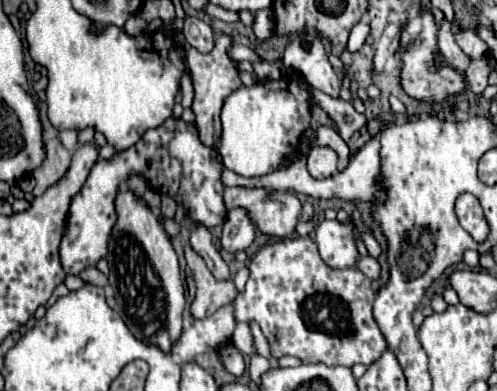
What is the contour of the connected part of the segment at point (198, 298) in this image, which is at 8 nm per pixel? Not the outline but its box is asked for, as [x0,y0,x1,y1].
[185,247,237,319]

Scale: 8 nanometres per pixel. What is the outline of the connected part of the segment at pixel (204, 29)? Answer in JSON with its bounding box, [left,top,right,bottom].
[183,17,213,53]

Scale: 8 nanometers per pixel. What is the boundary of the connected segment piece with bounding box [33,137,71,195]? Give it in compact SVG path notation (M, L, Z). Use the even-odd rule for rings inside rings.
M53 137L53 139L45 141L43 165L33 171L33 177L37 179L33 195L43 195L47 187L57 183L65 175L69 163L71 163L71 151L67 151L61 145L59 137Z

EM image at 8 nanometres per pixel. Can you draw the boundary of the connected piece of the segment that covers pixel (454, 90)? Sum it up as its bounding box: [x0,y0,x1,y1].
[397,13,467,103]

